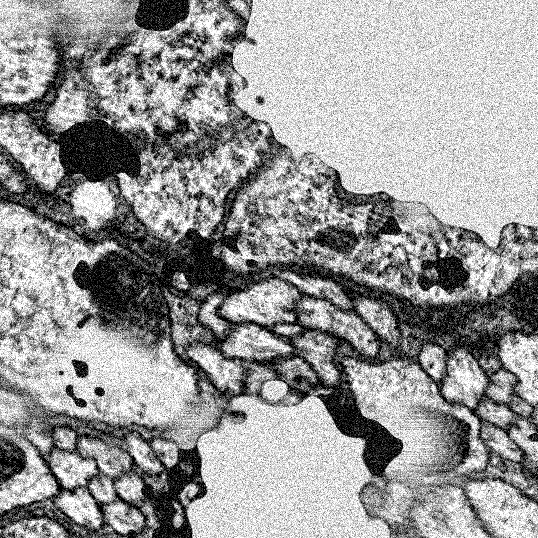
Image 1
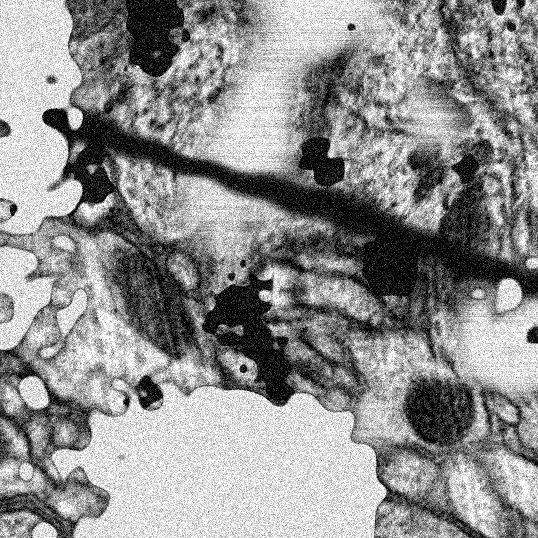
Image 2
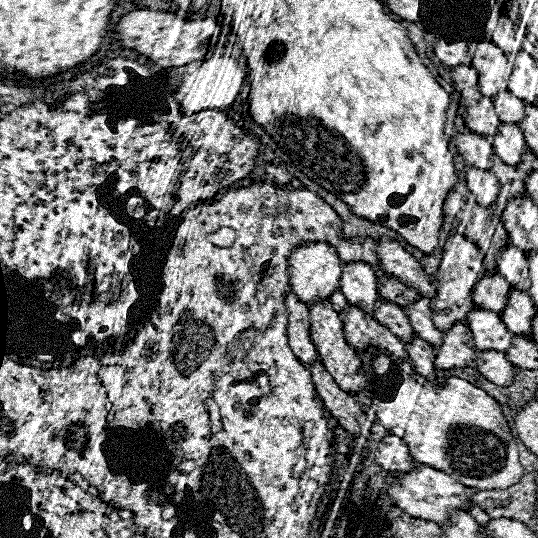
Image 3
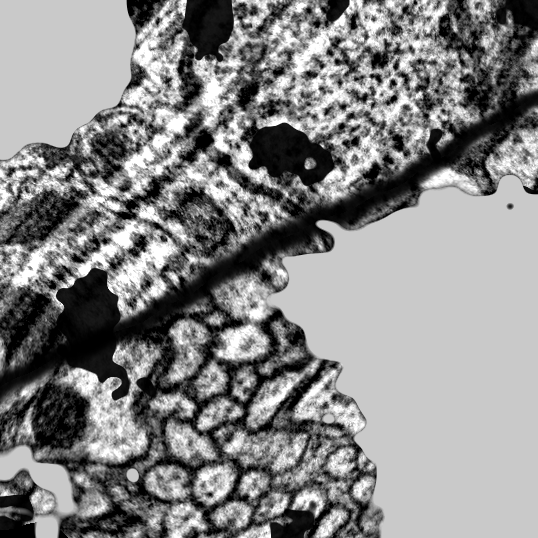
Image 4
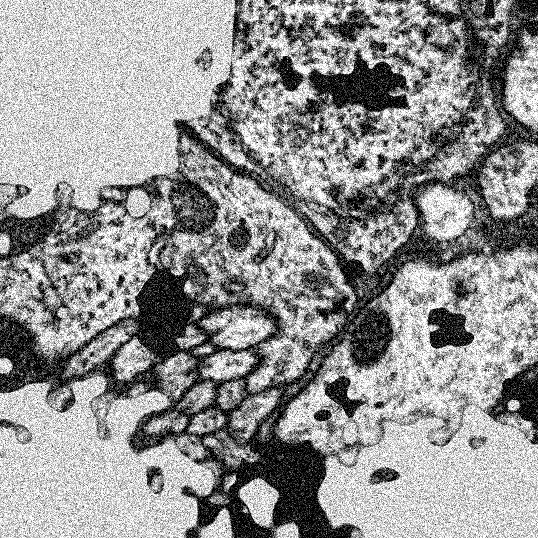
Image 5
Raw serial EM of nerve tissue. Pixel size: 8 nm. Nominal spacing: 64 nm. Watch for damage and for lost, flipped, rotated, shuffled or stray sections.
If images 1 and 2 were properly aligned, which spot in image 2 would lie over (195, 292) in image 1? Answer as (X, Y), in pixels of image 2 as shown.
(200, 293)

